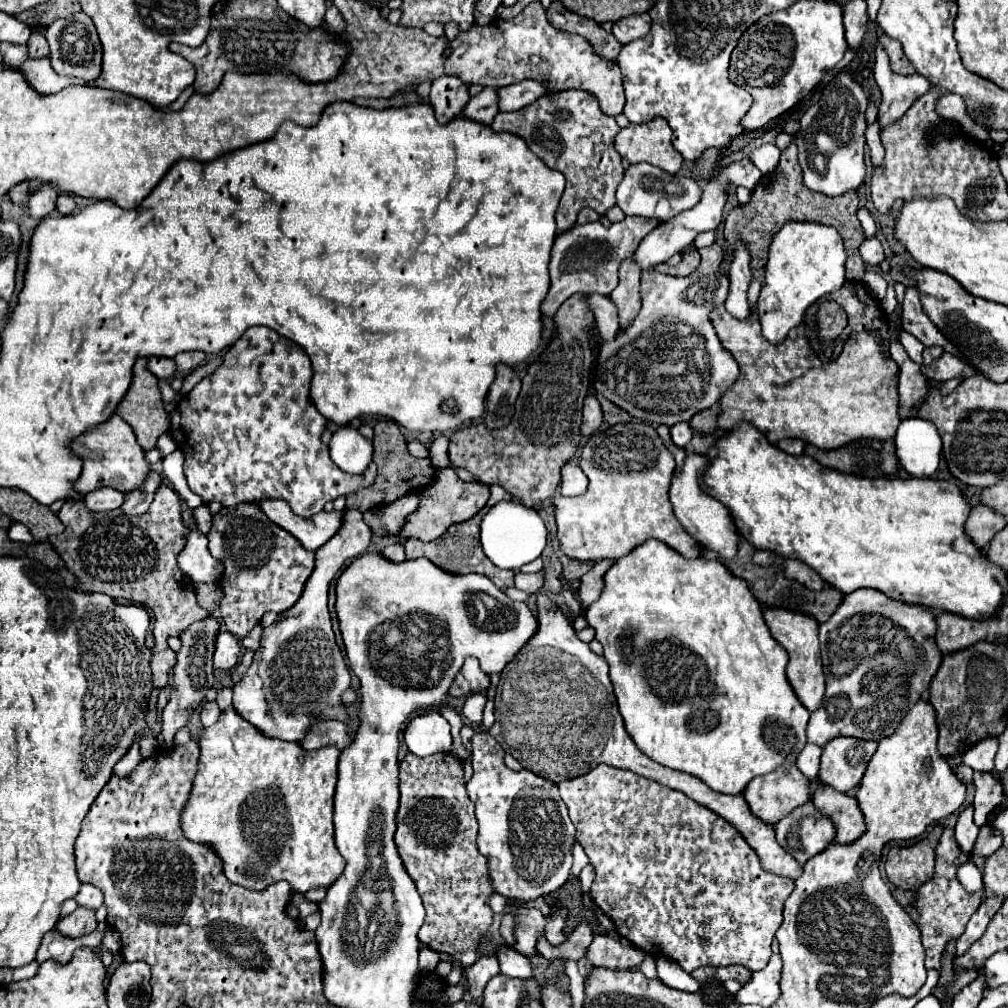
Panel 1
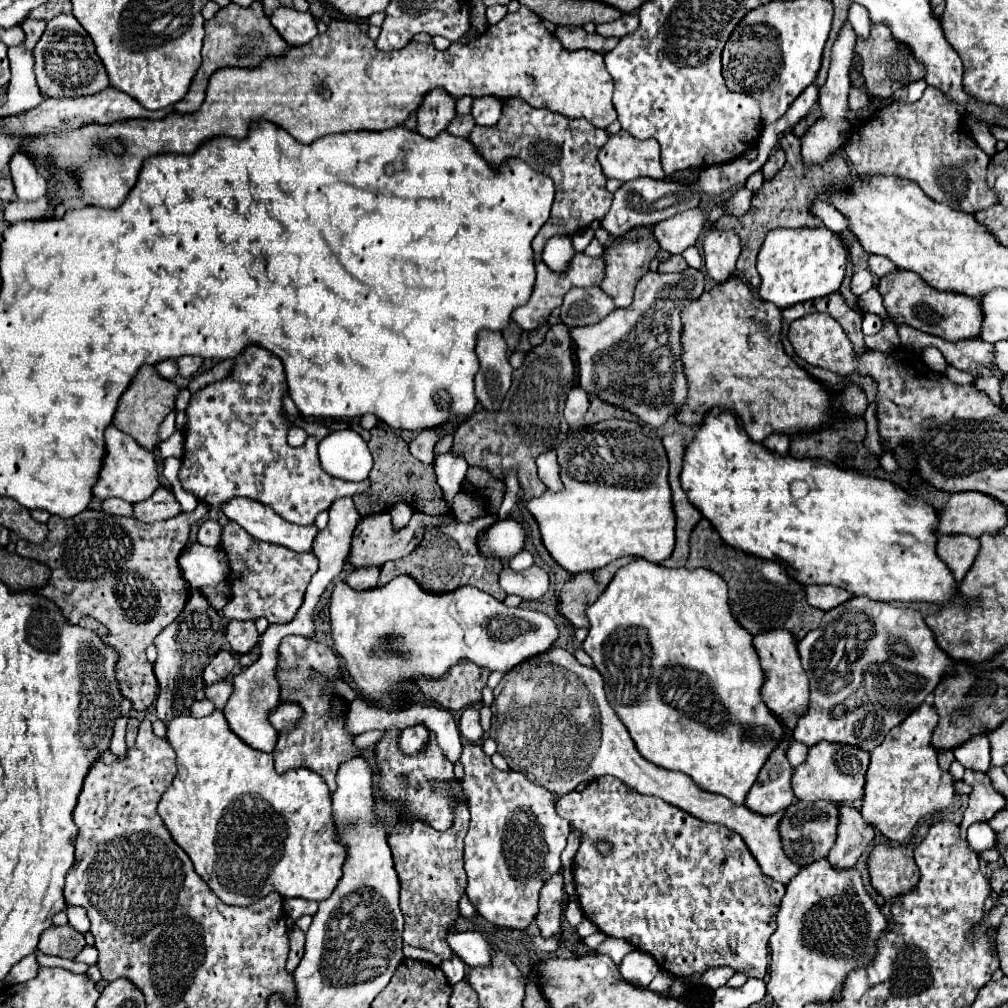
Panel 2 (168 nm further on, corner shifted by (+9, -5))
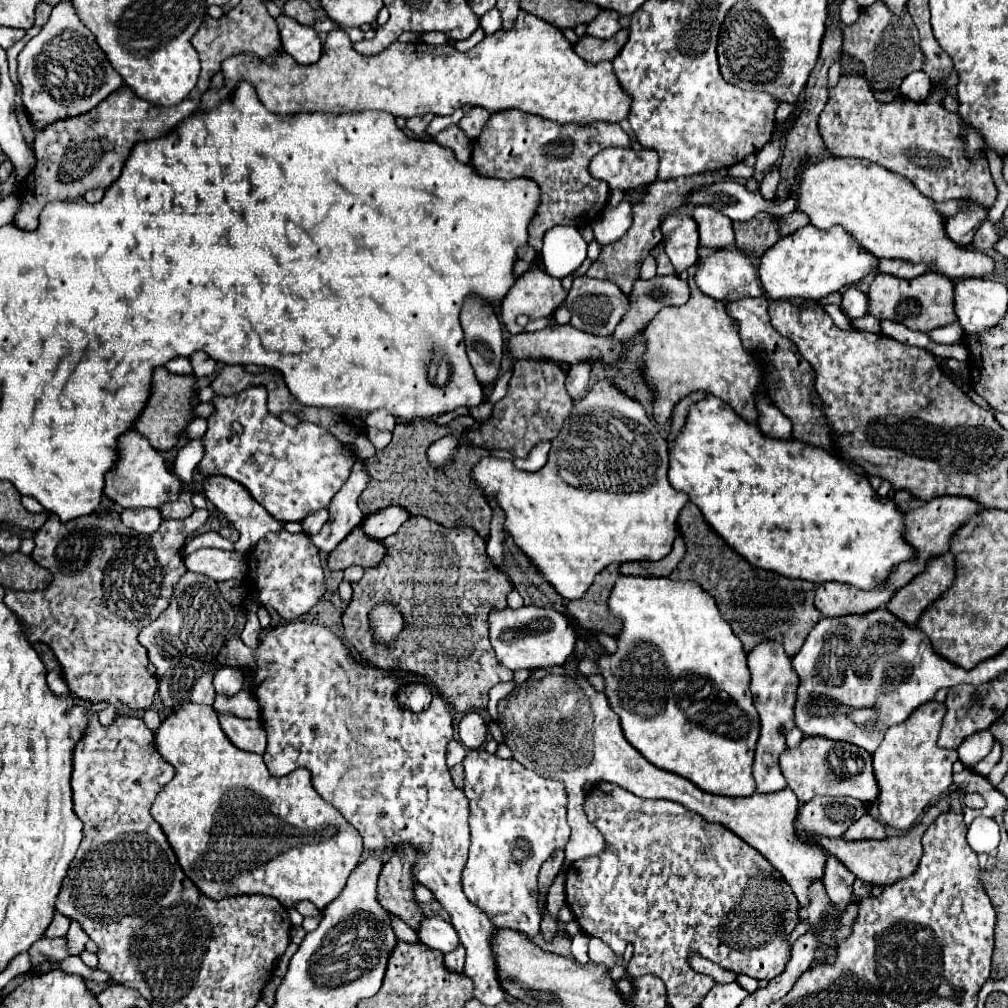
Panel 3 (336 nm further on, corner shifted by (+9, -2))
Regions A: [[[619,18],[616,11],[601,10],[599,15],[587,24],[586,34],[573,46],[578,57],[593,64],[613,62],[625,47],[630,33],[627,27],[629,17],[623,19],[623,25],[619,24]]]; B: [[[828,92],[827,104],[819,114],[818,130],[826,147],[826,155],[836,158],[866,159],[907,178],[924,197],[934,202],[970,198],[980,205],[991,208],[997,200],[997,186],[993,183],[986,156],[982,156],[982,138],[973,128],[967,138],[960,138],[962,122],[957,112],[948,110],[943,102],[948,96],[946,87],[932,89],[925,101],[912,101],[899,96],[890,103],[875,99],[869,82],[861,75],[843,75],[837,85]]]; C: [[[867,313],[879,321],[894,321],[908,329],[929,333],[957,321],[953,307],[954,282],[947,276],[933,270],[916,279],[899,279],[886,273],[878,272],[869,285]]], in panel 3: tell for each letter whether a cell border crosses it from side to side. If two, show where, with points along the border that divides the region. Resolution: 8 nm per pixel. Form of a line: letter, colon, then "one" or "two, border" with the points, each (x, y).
A: two, border (621, 25), (610, 37), (604, 39), (588, 36), (586, 33)
B: one
C: one

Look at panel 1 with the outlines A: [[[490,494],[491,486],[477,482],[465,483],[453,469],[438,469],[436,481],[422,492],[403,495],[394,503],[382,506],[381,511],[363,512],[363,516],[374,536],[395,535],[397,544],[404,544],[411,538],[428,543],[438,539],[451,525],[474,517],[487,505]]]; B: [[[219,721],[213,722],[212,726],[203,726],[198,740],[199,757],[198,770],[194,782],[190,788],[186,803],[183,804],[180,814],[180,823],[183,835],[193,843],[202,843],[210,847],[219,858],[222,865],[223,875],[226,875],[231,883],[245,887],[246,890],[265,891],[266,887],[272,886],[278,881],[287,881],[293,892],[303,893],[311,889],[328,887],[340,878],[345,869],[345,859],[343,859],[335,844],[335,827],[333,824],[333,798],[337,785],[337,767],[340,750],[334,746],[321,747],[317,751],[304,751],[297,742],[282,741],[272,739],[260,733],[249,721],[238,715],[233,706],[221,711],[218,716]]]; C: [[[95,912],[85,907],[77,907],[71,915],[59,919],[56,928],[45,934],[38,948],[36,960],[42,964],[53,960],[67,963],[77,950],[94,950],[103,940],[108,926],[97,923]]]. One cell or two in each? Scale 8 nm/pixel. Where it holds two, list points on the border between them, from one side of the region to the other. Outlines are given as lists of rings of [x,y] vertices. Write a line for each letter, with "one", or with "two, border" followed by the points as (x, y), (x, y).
A: two, border (421, 492), (417, 506), (402, 521), (395, 536)
B: one
C: two, border (97, 923), (90, 933), (74, 938), (66, 937), (56, 928)

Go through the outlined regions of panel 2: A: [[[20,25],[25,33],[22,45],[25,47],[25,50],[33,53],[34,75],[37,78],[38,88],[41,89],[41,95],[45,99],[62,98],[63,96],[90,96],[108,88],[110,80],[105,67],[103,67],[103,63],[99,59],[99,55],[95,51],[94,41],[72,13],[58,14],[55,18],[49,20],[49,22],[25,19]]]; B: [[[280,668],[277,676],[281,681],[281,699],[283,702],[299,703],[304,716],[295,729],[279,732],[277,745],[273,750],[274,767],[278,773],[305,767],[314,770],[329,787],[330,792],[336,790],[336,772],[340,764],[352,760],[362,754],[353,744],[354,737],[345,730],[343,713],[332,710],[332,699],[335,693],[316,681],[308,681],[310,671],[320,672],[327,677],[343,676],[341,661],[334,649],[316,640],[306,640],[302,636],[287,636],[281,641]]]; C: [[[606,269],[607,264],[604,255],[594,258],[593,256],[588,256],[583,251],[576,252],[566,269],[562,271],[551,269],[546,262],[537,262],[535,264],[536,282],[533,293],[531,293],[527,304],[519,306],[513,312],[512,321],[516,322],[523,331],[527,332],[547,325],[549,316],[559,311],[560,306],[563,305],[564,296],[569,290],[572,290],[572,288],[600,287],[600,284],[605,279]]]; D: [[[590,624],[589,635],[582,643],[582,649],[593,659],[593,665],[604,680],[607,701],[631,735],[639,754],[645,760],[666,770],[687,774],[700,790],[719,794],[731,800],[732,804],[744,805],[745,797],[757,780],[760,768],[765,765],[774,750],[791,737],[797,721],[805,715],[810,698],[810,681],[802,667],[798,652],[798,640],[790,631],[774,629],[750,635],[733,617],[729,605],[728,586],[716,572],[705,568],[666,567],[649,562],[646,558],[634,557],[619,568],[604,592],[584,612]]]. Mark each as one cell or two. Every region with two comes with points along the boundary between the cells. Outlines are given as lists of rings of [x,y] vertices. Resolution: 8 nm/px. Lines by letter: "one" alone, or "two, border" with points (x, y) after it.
A: two, border (46, 22), (40, 37), (32, 51)
B: one
C: one
D: two, border (754, 635), (752, 646), (764, 671), (761, 698), (781, 720), (787, 736)

